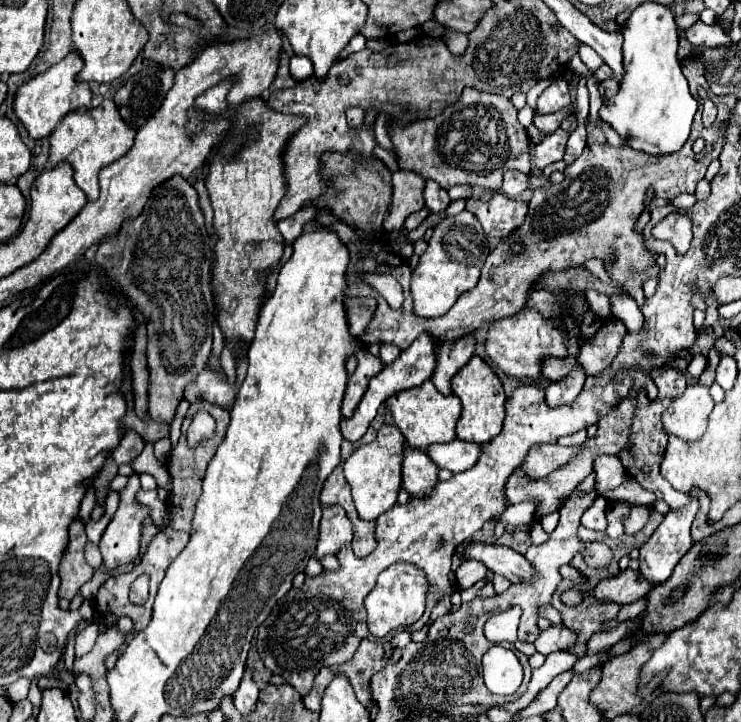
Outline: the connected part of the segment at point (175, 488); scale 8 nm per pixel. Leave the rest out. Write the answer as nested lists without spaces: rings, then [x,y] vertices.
[[[198,401],[198,403],[192,403],[186,417],[184,417],[184,423],[182,423],[182,433],[186,433],[190,421],[192,421],[192,415],[200,409],[206,409],[214,419],[216,419],[216,435],[202,443],[196,451],[190,451],[188,445],[186,445],[186,435],[180,437],[178,445],[172,449],[170,457],[168,457],[168,473],[172,477],[172,493],[170,493],[170,499],[168,499],[168,507],[170,507],[170,513],[174,515],[174,521],[172,521],[172,527],[174,529],[186,529],[190,531],[190,525],[192,525],[192,515],[194,515],[194,509],[196,509],[196,503],[198,503],[198,497],[200,497],[200,491],[202,491],[202,479],[204,479],[204,473],[206,473],[206,467],[212,459],[212,455],[216,453],[216,447],[224,441],[224,435],[226,435],[226,429],[228,429],[228,411],[222,409],[222,407],[216,407],[216,405],[208,405],[204,401]]]

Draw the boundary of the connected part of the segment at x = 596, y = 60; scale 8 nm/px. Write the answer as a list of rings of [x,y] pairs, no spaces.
[[[580,45],[578,55],[582,57],[582,63],[584,63],[590,71],[596,71],[596,69],[604,63],[604,61],[600,59],[600,55],[596,55],[596,51],[594,51],[592,47],[588,47],[588,45]]]

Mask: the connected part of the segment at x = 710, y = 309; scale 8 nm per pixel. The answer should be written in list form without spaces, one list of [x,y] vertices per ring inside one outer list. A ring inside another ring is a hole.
[[[712,291],[710,292],[708,299],[706,300],[706,305],[707,305],[707,309],[705,312],[706,317],[705,317],[704,327],[708,328],[712,326],[719,318],[719,314],[717,310],[718,304],[714,299],[714,295]]]

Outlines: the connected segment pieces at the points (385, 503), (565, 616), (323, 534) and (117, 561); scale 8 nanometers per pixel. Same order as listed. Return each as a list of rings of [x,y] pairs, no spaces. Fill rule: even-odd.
[[[382,425],[378,429],[376,441],[356,449],[344,463],[344,477],[352,487],[352,499],[360,519],[376,521],[384,511],[396,505],[398,491],[402,487],[402,459],[404,459],[406,439],[400,435],[396,425]]]
[[[563,580],[552,596],[552,606],[560,612],[562,623],[580,635],[580,641],[572,649],[572,653],[578,657],[584,657],[586,655],[586,641],[590,639],[590,635],[600,631],[602,621],[614,619],[620,605],[618,603],[598,603],[590,593],[584,593],[580,605],[568,607],[566,603],[562,603],[560,600],[562,592],[569,589],[565,587],[565,583],[568,581]],[[596,627],[598,627],[598,631],[596,631]]]
[[[324,507],[322,509],[322,523],[320,523],[320,539],[316,547],[316,559],[326,555],[336,555],[340,547],[352,545],[352,521],[346,517],[342,507]]]
[[[132,475],[126,489],[120,493],[118,511],[102,535],[98,547],[106,569],[128,565],[140,555],[142,523],[148,517],[148,507],[136,501],[138,489],[141,489],[138,477]]]

